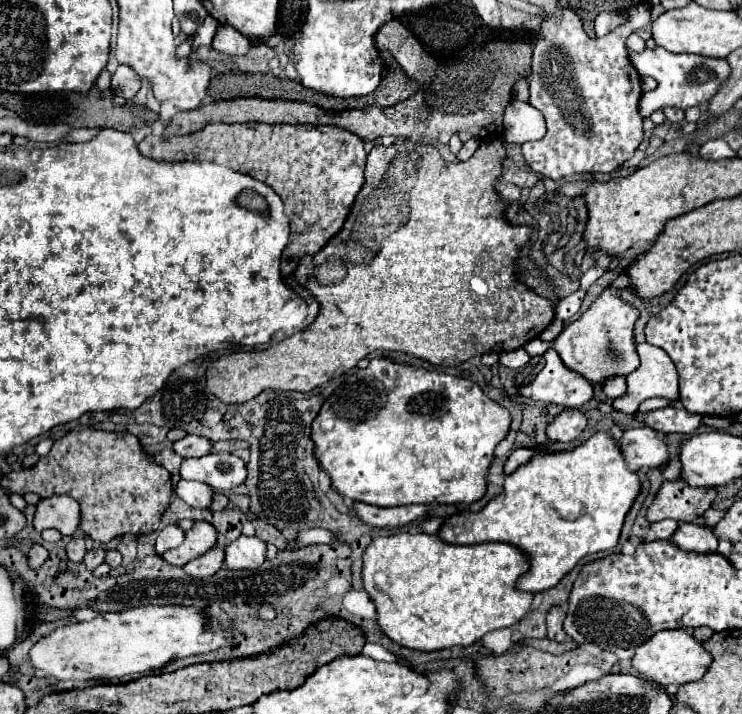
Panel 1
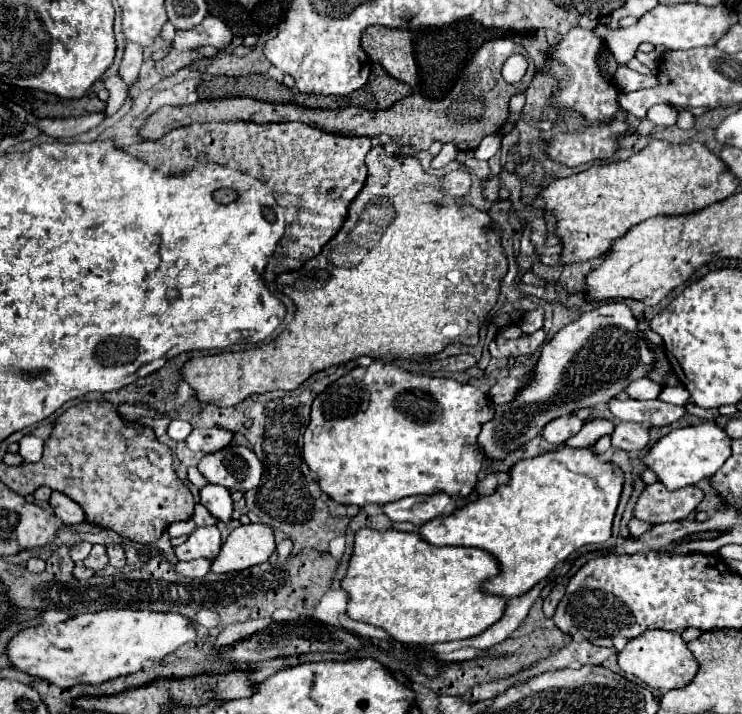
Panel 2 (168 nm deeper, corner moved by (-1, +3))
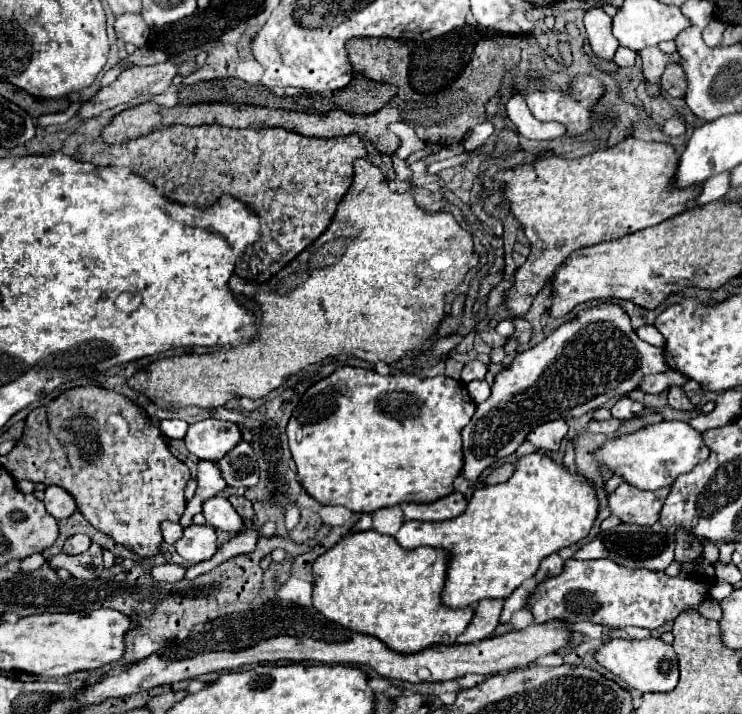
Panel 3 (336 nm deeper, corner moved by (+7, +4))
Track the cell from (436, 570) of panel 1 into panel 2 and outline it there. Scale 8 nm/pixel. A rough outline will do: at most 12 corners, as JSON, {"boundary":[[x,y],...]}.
{"boundary":[[360,529],[348,617],[406,645],[484,633],[482,549]]}

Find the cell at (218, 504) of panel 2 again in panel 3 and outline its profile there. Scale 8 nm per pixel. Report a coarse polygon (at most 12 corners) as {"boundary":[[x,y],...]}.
{"boundary":[[228,498],[206,500],[202,514],[216,530],[238,534],[246,528]]}

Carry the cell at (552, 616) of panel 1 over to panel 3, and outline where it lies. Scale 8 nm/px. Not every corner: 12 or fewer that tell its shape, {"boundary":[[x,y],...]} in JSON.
{"boundary":[[558,552],[542,560],[536,582],[562,572],[564,558]]}

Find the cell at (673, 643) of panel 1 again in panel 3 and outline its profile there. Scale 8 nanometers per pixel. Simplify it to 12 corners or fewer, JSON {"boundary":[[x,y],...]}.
{"boundary":[[612,638],[594,660],[640,692],[670,692],[678,658],[660,638]]}

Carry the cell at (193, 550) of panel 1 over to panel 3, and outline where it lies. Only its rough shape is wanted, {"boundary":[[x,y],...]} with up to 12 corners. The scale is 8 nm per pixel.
{"boundary":[[192,524],[174,548],[188,564],[210,560],[216,530]]}

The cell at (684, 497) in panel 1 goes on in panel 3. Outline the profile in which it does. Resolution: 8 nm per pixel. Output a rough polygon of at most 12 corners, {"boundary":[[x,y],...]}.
{"boundary":[[620,484],[608,508],[624,524],[652,526],[668,488]]}

